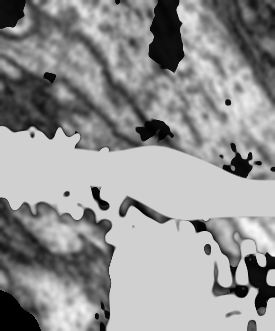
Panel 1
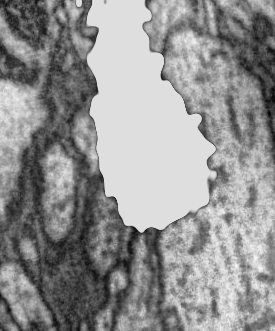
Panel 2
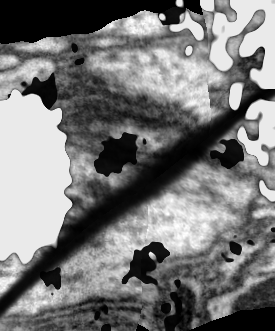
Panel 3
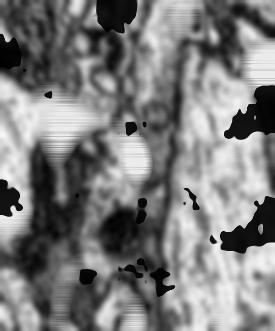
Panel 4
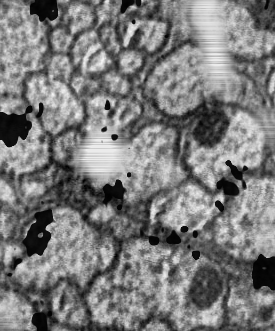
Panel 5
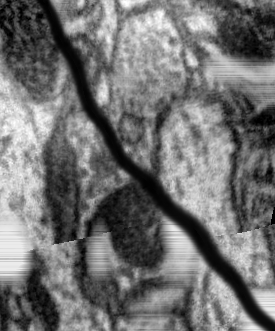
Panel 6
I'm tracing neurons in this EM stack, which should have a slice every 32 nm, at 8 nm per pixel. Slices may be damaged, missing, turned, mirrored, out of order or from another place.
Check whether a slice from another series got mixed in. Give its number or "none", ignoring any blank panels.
5

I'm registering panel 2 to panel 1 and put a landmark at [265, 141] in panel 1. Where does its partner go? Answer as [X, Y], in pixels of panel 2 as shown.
[240, 107]

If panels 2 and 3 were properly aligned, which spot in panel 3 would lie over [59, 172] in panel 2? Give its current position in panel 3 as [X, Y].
[160, 140]

